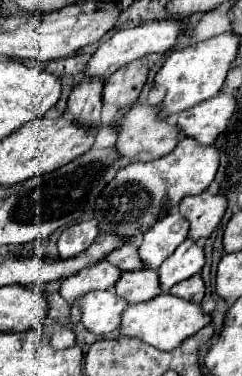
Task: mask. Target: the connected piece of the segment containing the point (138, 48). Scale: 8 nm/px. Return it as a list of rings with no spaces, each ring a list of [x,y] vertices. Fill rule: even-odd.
[[[168,19],[168,21],[148,21],[148,23],[142,23],[134,29],[118,31],[108,41],[98,45],[96,53],[86,63],[82,77],[110,77],[114,71],[118,71],[120,67],[124,67],[124,65],[128,65],[140,57],[146,57],[150,53],[164,53],[176,45],[176,39],[182,33],[182,29],[184,29],[182,23]]]

